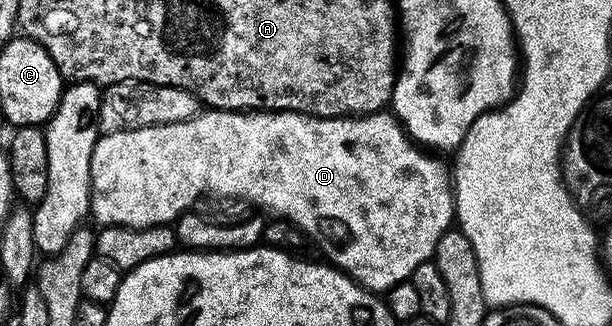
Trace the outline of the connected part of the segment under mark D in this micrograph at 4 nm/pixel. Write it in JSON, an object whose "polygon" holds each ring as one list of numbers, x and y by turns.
{"polygon":[[201,110,190,120,171,122,163,126,147,126,130,132,110,132,102,135,91,154,91,174,93,175,92,215,97,215,98,225,122,224,128,228,150,228,156,224,172,225,178,216,190,211,200,196,210,192,213,196,230,196,233,200,246,200,254,204,254,209,264,210,274,217,290,220,297,228,308,234,314,245,321,247,326,261,334,268,341,269,356,284,362,284,374,294,384,294,391,286,412,277,415,266,433,259,435,246,439,238,450,231,455,220,455,184,451,179,451,168,444,164,442,157,430,154,424,147,418,146,409,133,401,126,400,120,392,111,382,110,366,116,302,116,299,112,223,112,220,110]]}

